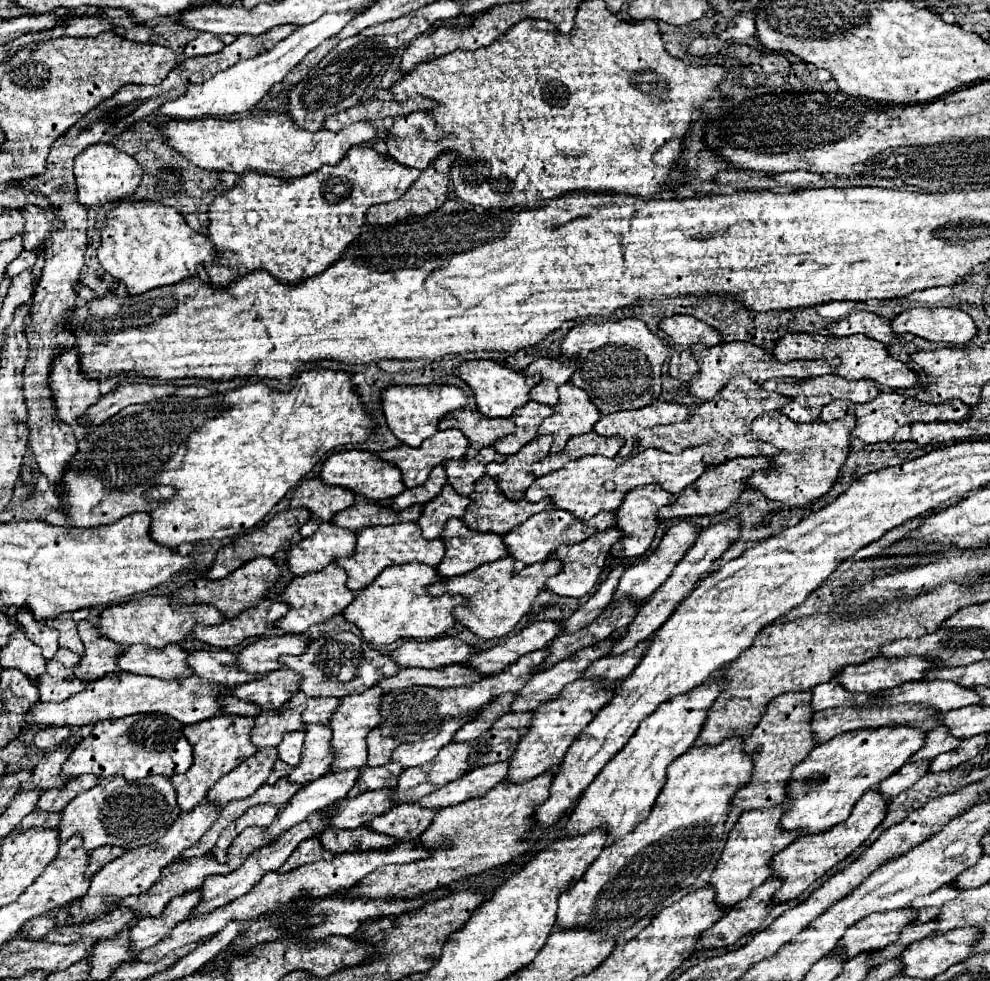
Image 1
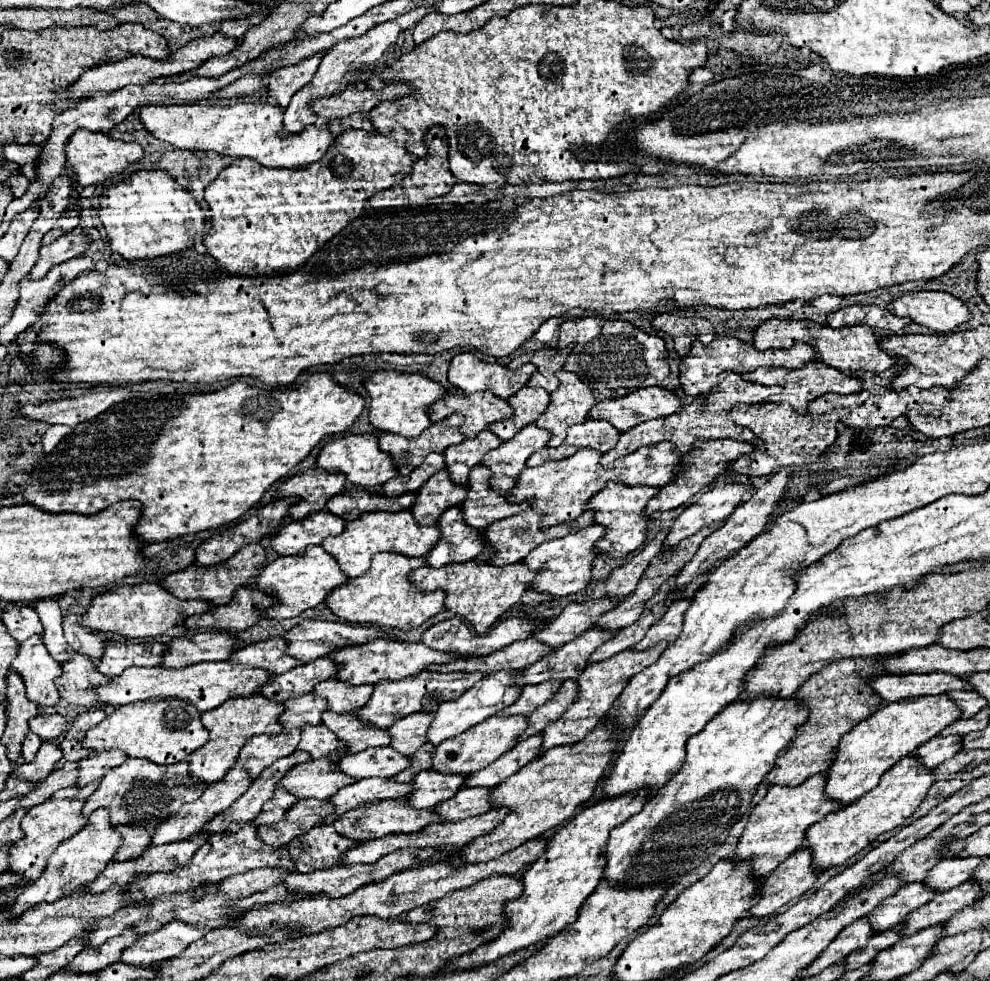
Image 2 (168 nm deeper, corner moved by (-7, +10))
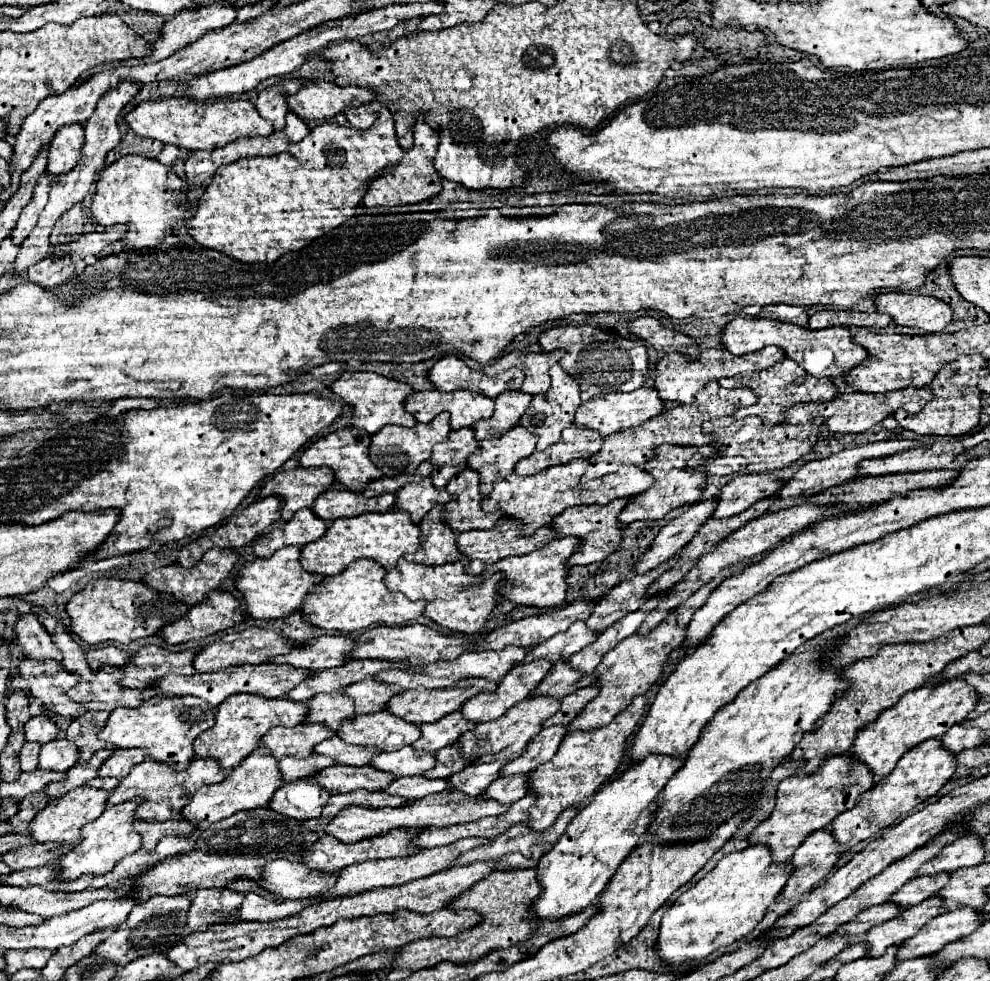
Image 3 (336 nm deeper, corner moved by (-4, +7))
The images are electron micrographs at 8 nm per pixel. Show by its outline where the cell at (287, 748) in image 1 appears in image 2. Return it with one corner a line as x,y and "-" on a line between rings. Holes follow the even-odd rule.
303,725
297,749
307,751
311,759
319,759
329,755
341,755
343,743
335,739
335,735
325,725

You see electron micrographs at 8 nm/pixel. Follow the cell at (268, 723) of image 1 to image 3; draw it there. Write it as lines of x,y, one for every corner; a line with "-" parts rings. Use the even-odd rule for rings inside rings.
332,692
328,696
324,696
324,694
314,696
308,700
308,708
310,708
310,714
304,722
326,724
334,730
338,730
344,720
356,718
352,700
348,700
348,696
344,696
342,692

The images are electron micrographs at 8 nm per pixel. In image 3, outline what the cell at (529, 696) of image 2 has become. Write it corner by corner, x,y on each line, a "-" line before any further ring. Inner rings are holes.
558,662
554,664
554,668
546,674
546,678
540,682
540,686
532,692
532,696
552,696
552,698
564,698
572,692
576,692
578,688
590,686
596,680
596,674
580,674
576,670
572,670
572,666
568,662

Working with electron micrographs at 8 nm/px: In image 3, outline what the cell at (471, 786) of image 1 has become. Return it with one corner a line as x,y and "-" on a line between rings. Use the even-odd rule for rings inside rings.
550,726
550,728
544,728
536,740
532,740
532,744
528,744
528,750
508,762
502,770
502,776
510,776
510,774
528,774
532,770
536,770
540,764
552,760
552,756
556,754
558,746
562,744
566,736
566,726

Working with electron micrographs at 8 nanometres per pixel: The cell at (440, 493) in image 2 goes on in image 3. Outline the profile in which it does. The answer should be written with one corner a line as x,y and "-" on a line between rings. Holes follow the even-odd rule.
424,478
420,482
412,482
400,488
400,492
396,492
394,508
402,508
410,514
412,522
418,524
424,518
424,514
430,512
436,504
446,504
450,500
452,496
446,490
436,490
432,486
432,480

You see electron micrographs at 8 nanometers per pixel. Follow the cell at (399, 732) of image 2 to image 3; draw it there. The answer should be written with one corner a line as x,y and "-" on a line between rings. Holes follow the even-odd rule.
452,712
434,724
422,724
422,736
412,744
414,748
422,748
426,752
438,752
444,746
454,744
460,734
472,730
476,722
470,722
462,716
462,712

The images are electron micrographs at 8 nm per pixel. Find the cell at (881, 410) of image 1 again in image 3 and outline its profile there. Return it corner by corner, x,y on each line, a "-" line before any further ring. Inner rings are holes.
862,392
840,394
828,402
828,408
832,408
832,412
824,424
828,430
840,434
864,432
894,412
888,404
882,402
882,396

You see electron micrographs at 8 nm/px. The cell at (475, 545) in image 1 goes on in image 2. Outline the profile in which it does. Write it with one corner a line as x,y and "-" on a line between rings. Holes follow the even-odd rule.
461,507
447,509
447,513
443,513
437,525
441,529
441,539
427,555
427,563
431,567
463,563
479,557
483,551
489,549
487,541
483,541
483,533
463,521

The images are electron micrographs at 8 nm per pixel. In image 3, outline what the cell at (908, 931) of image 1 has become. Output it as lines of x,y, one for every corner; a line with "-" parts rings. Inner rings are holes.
860,942
860,944
848,946
848,948
844,948
844,952
840,952
840,956
834,956
834,960
830,960
830,962
842,962
842,964
852,962
852,960
856,960
856,958
866,956
866,948
868,948
866,942

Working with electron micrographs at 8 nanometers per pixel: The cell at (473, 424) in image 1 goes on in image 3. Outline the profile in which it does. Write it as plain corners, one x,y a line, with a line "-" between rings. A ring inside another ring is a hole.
470,390
414,392
408,396
404,404
418,422
430,422
436,414
450,412
454,430
460,430
464,426
474,426
474,422
478,422
480,418
490,418
494,412
492,398
486,398

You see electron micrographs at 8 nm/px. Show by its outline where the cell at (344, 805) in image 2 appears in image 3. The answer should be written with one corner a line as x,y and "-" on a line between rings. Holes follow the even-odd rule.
410,776
410,778
396,778
384,792
418,800
428,794
444,792
448,788
452,788
450,780
430,780
426,776

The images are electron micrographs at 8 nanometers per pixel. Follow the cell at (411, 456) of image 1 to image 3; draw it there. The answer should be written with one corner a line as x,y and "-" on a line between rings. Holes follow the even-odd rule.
442,412
438,414
432,422
428,424
416,424
412,428
404,428
404,426
384,426
380,428
372,440
370,440
370,460
376,468
382,470
384,476
396,476
396,474
412,474
420,462
428,460
432,454
432,446
438,442
448,440
450,434
450,414

